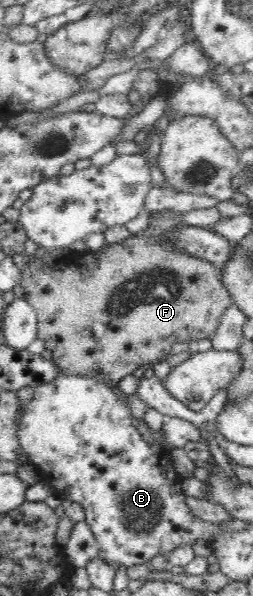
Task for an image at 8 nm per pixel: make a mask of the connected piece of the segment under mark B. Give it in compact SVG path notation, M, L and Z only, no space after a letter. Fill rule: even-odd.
M59 374L53 382L43 383L35 388L32 399L25 404L25 410L21 415L21 422L19 422L17 426L20 448L22 448L22 452L28 457L29 462L35 466L41 480L45 480L53 486L56 496L81 504L86 514L85 521L89 523L89 527L91 527L95 539L99 542L99 558L116 571L117 566L119 568L129 568L129 566L142 565L143 562L155 558L157 554L171 554L173 550L181 546L192 546L197 540L209 542L220 529L220 526L218 526L219 523L203 521L193 515L191 509L189 509L185 503L187 495L181 488L181 478L175 468L174 450L183 447L186 442L202 440L200 427L182 418L170 417L169 420L166 419L168 418L165 418L165 424L162 426L162 432L166 435L166 437L163 438L163 442L154 440L155 444L150 445L147 441L143 440L143 437L141 437L141 434L133 425L134 419L129 405L123 399L119 399L110 386L95 380L93 377Z

